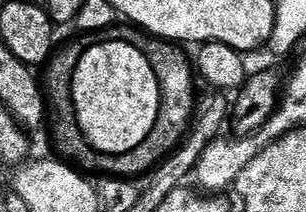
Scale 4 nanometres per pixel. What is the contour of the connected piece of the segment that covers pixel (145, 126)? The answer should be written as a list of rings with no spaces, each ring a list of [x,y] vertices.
[[[99,41],[94,44],[88,44],[84,48],[81,59],[77,63],[77,71],[73,75],[71,103],[75,111],[75,118],[85,139],[98,153],[128,153],[129,151],[133,151],[133,147],[141,147],[141,143],[145,143],[149,131],[153,131],[153,127],[157,123],[157,115],[159,114],[159,84],[157,83],[157,75],[153,71],[153,67],[149,63],[147,56],[140,49],[133,47],[129,43],[125,43],[124,41]]]

